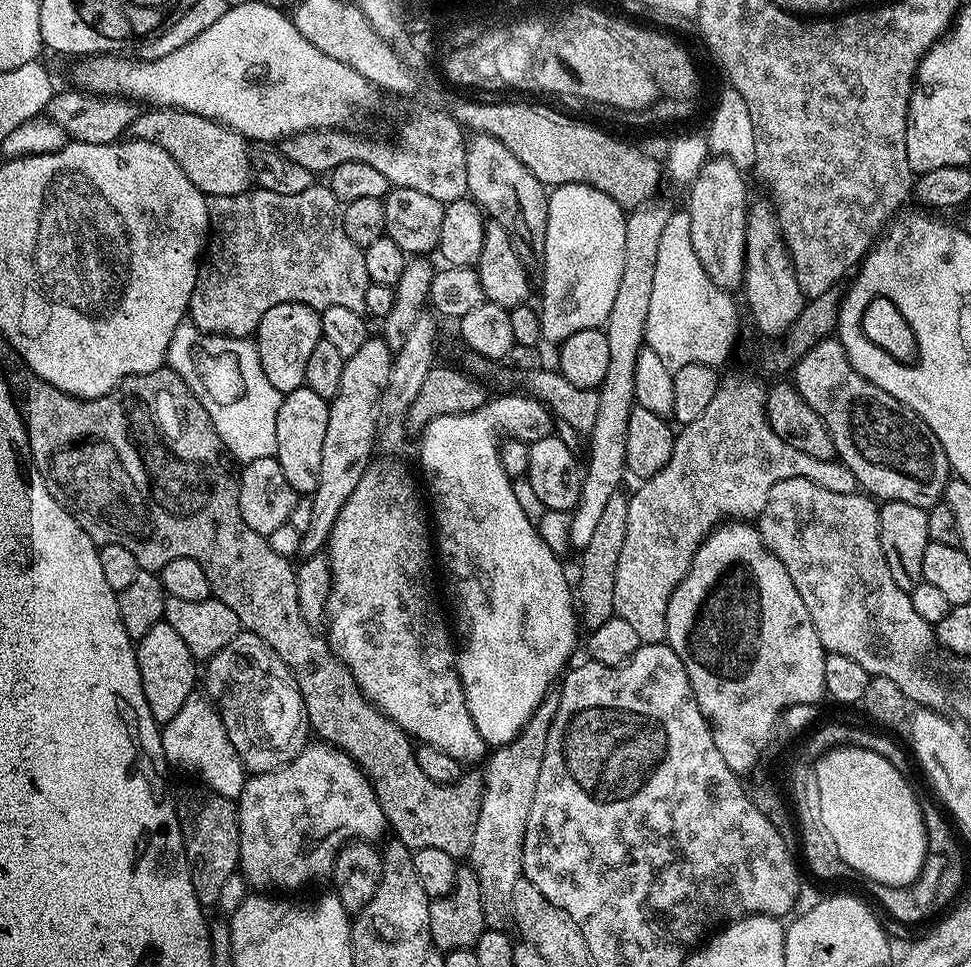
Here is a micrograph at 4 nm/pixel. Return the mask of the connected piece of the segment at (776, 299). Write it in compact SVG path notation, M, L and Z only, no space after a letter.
M753 199L748 206L746 222L746 254L744 255L744 283L742 293L748 303L748 312L760 332L768 336L784 338L794 328L796 319L802 314L806 297L798 286L796 271L792 265L792 256L780 233L780 223L772 201Z

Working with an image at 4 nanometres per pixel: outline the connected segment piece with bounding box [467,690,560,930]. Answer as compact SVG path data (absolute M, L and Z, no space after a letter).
M549 691L524 729L509 744L493 747L482 768L482 810L478 810L478 826L474 826L474 842L467 859L478 874L484 922L489 929L507 929L507 924L513 919L514 886L524 874L522 854L526 818L530 818L530 802L534 802L538 770L542 770L542 758L546 758L546 738L550 734L554 714L558 714L559 701L559 691Z

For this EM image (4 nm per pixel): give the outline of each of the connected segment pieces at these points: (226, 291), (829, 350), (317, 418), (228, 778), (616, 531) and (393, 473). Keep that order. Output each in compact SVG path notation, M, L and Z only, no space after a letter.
M313 183L311 188L302 190L302 194L274 194L270 190L257 187L242 194L233 196L210 196L208 202L208 226L210 229L210 239L206 244L206 251L202 256L200 273L196 275L196 285L192 291L192 297L188 303L188 316L191 323L197 324L200 331L213 336L243 336L251 337L255 333L256 327L262 322L262 314L274 306L283 304L305 304L317 310L323 310L330 306L346 306L346 310L366 313L366 286L370 283L366 274L366 258L364 249L359 248L354 242L350 242L346 230L342 226L342 201L332 193L331 188L323 183Z
M839 339L820 340L806 353L796 364L794 383L801 398L826 422L826 430L830 430L830 438L834 438L839 463L854 473L857 485L865 493L881 501L910 502L910 506L925 510L943 501L950 469L946 450L942 450L942 442L933 434L930 426L926 426L922 417L909 410L908 405L886 394L886 390L874 386L874 382L862 378L862 374L858 374L858 370L854 370L849 362Z
M302 387L293 392L283 393L278 406L276 423L276 461L286 474L286 482L298 494L311 494L318 486L322 474L322 442L326 439L326 418L329 401L318 398L314 390Z
M193 694L186 698L182 710L178 710L178 714L170 718L170 722L162 725L160 737L164 759L173 769L181 768L184 772L193 772L196 775L193 777L205 788L212 788L227 800L235 801L240 797L246 779L246 769L226 734L226 726L219 710L207 695Z
M623 491L612 495L610 502L602 509L602 518L590 538L590 543L582 549L580 556L580 581L574 584L574 600L578 605L579 621L585 629L591 630L602 626L614 614L614 577L618 570L618 557L622 555L622 542L626 539L626 516L628 514L628 496Z
M384 458L384 461L374 462L369 465L366 474L358 482L354 494L346 498L346 506L342 506L342 514L334 517L332 522L332 536L328 539L326 555L329 564L332 565L332 589L328 599L328 618L326 639L336 655L343 664L354 674L358 686L364 692L364 697L374 705L379 712L386 714L395 724L400 727L413 741L438 746L445 754L450 754L459 764L465 766L476 766L489 755L490 745L478 732L478 726L474 726L474 718L470 718L468 703L464 697L464 683L460 681L460 675L456 669L457 649L452 648L452 636L448 633L448 624L444 621L444 612L440 609L440 600L436 597L436 588L432 585L432 556L434 560L434 540L430 535L430 520L426 515L426 508L420 505L416 497L416 484L408 473L408 468L400 458Z

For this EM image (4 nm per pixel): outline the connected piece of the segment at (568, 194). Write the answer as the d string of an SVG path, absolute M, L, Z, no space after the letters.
M566 184L560 187L553 187L548 198L548 221L546 222L546 246L544 247L544 297L538 303L540 314L540 325L542 326L542 337L548 340L552 346L560 345L563 340L570 338L578 330L587 328L604 328L610 318L610 310L614 307L614 298L618 294L618 282L622 280L622 262L626 258L626 212L625 209L608 197L602 190L589 188L584 184Z

